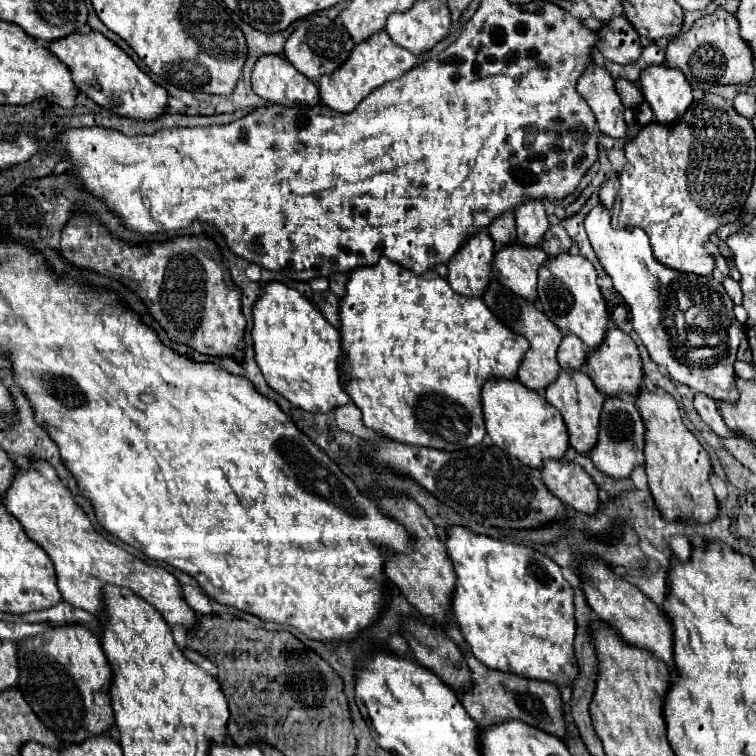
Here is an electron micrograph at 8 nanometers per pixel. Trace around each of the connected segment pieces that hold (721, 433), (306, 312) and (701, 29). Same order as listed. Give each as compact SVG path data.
M697 394L695 396L695 410L699 412L699 416L711 426L711 430L719 436L719 438L739 438L739 436L733 436L733 432L729 432L729 428L725 428L725 422L717 410L717 402L705 394Z
M267 282L253 304L253 350L267 384L293 406L307 412L329 412L349 402L341 386L341 334L295 288L283 282Z
M717 8L715 14L699 18L685 34L673 38L665 50L667 66L679 68L693 88L707 84L747 84L753 78L753 52L739 36L739 24L733 14Z

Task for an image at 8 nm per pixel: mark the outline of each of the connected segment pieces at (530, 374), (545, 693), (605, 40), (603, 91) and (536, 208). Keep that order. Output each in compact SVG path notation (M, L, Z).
M491 278L489 286L485 288L483 292L483 302L487 304L487 308L505 324L509 326L513 332L519 332L523 334L527 340L529 340L529 350L525 352L523 356L523 362L519 366L519 372L517 372L517 378L521 384L525 384L527 388L535 390L535 392L543 392L547 388L547 384L551 384L557 374L559 374L559 364L557 364L557 358L555 358L555 352L557 352L557 346L563 338L561 330L541 312L535 308L535 304L531 300L525 300L521 296L517 296L515 292L511 292L509 288L501 286L497 278Z
M465 654L465 662L471 670L471 686L459 692L459 700L463 708L469 712L469 716L477 722L477 726L485 728L505 720L523 720L529 726L545 730L563 740L565 720L561 712L561 696L557 694L557 686L553 686L551 682L523 678L511 672L503 674L499 670L491 670L471 654Z
M615 16L613 20L605 22L605 26L597 30L597 36L597 48L607 60L619 64L637 62L643 46L639 34L629 24L629 20L625 20L625 16Z
M591 62L577 82L577 92L587 100L603 134L613 138L625 136L623 104L615 92L615 80L603 66Z
M525 200L521 208L513 210L517 222L517 240L525 246L537 246L549 222L541 200Z

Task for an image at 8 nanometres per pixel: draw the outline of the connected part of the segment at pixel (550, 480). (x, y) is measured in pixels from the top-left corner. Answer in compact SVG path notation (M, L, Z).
M545 460L545 468L541 468L541 478L547 484L549 492L557 496L565 506L571 506L577 512L585 514L597 510L597 486L579 464L563 460Z

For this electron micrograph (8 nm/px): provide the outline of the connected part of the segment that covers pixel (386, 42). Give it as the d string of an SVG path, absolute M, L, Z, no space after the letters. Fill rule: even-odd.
M385 30L375 32L373 36L369 36L369 40L363 40L353 48L353 56L349 56L349 60L341 64L337 72L331 72L329 76L321 76L319 80L321 102L337 112L351 112L371 90L379 88L389 80L403 76L407 70L411 70L413 64L417 64L417 56L413 56L405 48L399 48Z

